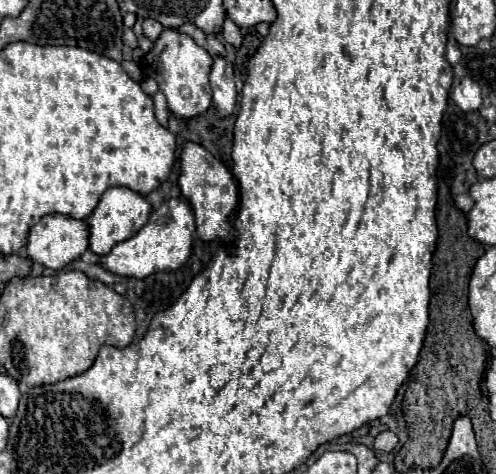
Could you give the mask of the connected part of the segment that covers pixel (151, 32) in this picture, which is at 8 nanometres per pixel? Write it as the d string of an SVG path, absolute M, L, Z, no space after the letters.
M152 18L144 20L144 22L142 22L142 26L144 26L144 36L148 36L150 40L156 40L156 38L160 36L160 32L164 30L164 26L162 26L160 22L152 20Z

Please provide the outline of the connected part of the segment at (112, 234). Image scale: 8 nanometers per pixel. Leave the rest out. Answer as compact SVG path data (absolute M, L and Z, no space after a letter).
M108 188L104 192L104 196L100 198L98 206L94 208L94 212L86 220L88 232L90 232L88 248L98 256L106 256L114 244L136 236L136 232L146 224L148 214L150 214L150 204L144 196L140 196L128 188Z

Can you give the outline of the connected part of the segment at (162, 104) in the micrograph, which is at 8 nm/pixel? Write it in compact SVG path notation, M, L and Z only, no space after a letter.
M156 92L154 94L154 108L156 108L156 118L162 126L168 124L168 106L166 106L166 100L164 100L164 94L162 92Z

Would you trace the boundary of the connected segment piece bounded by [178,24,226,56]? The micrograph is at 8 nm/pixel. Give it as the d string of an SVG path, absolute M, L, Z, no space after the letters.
M182 24L178 30L184 32L184 34L188 34L190 38L194 38L194 42L200 44L204 50L208 50L212 56L214 56L214 54L220 54L220 56L226 54L222 42L220 42L216 36L212 36L212 34L204 34L204 32L202 32L200 28L196 28L194 24Z

